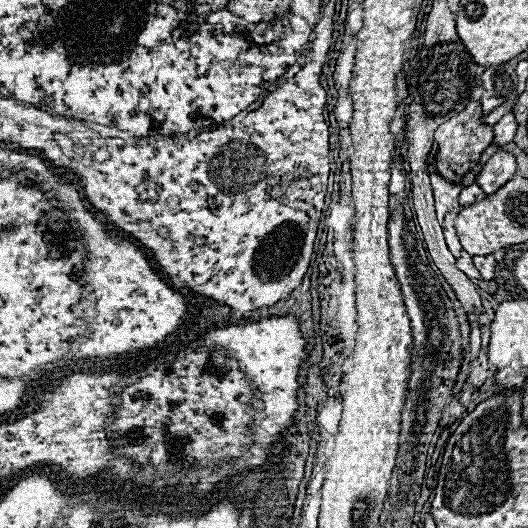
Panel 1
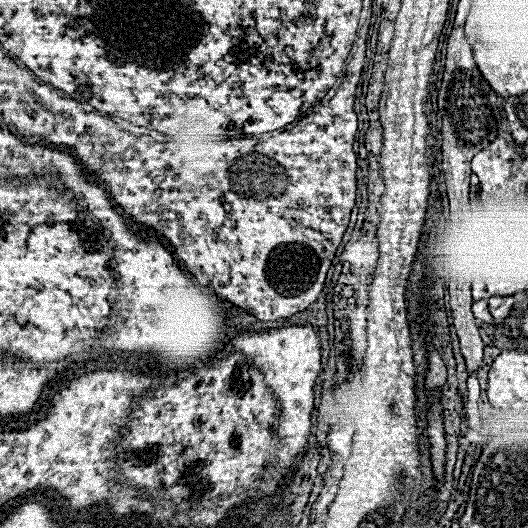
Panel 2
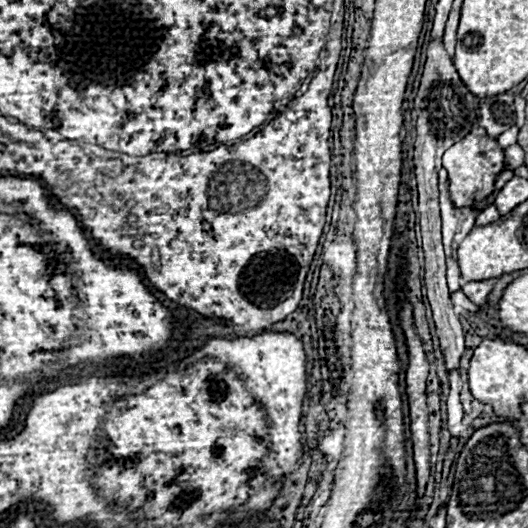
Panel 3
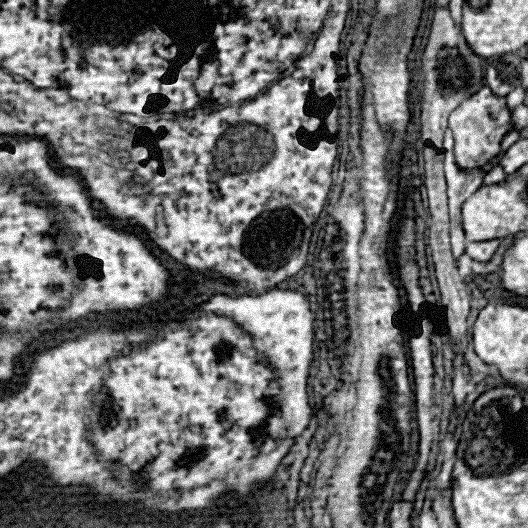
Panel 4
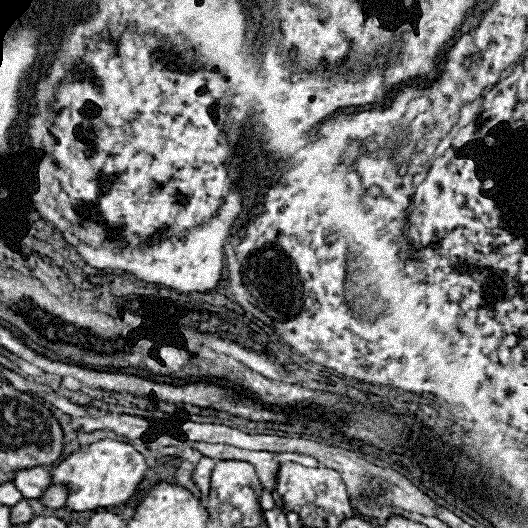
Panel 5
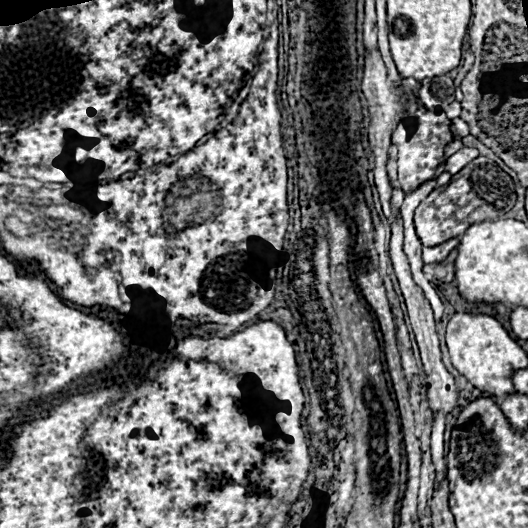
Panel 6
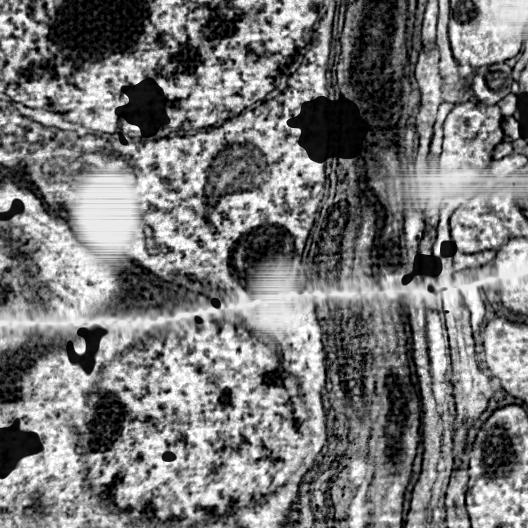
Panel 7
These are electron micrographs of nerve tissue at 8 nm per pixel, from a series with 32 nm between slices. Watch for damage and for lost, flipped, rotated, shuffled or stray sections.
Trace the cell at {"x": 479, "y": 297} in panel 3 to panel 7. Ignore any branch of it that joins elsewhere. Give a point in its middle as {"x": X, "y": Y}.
{"x": 462, "y": 261}

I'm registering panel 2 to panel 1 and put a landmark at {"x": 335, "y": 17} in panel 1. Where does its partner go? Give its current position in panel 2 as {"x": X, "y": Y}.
{"x": 369, "y": 36}

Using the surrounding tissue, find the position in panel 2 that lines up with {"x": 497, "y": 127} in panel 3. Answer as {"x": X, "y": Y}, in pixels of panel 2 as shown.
{"x": 524, "y": 132}

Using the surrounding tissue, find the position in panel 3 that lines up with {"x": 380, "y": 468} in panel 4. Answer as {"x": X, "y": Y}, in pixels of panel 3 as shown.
{"x": 376, "y": 508}

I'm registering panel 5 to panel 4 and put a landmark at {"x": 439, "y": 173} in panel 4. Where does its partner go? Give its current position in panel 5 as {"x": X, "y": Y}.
{"x": 284, "y": 448}

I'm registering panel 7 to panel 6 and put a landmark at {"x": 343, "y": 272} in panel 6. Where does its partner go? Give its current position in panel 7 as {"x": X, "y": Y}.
{"x": 366, "y": 260}

